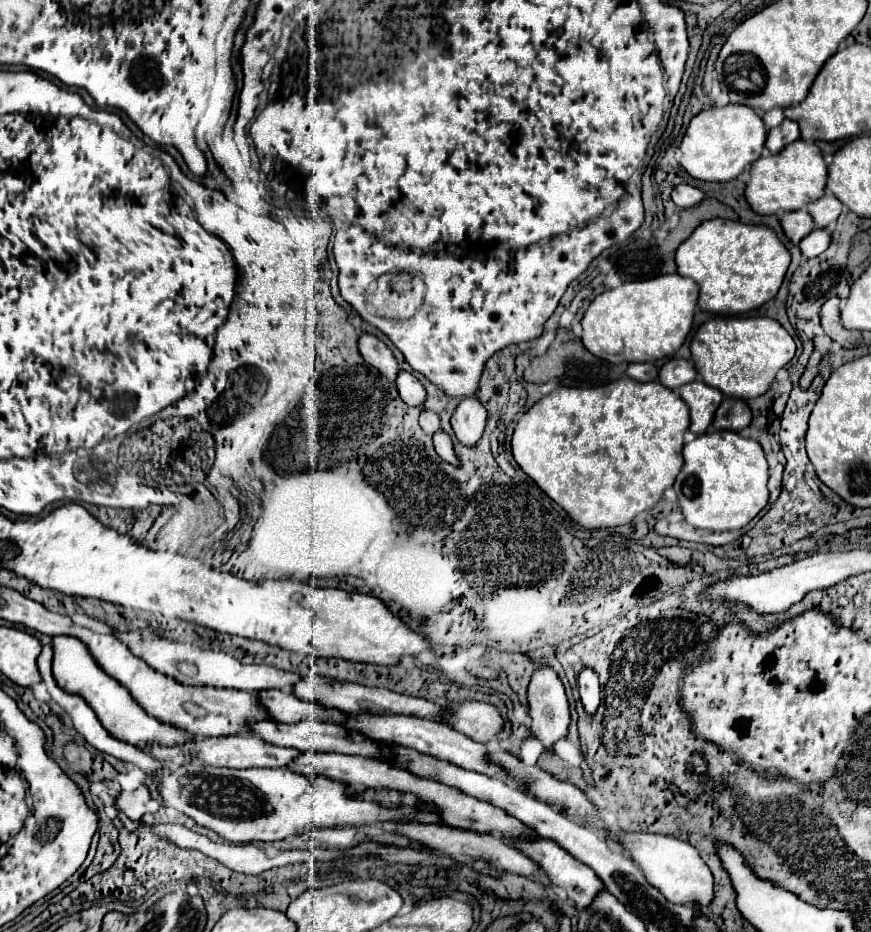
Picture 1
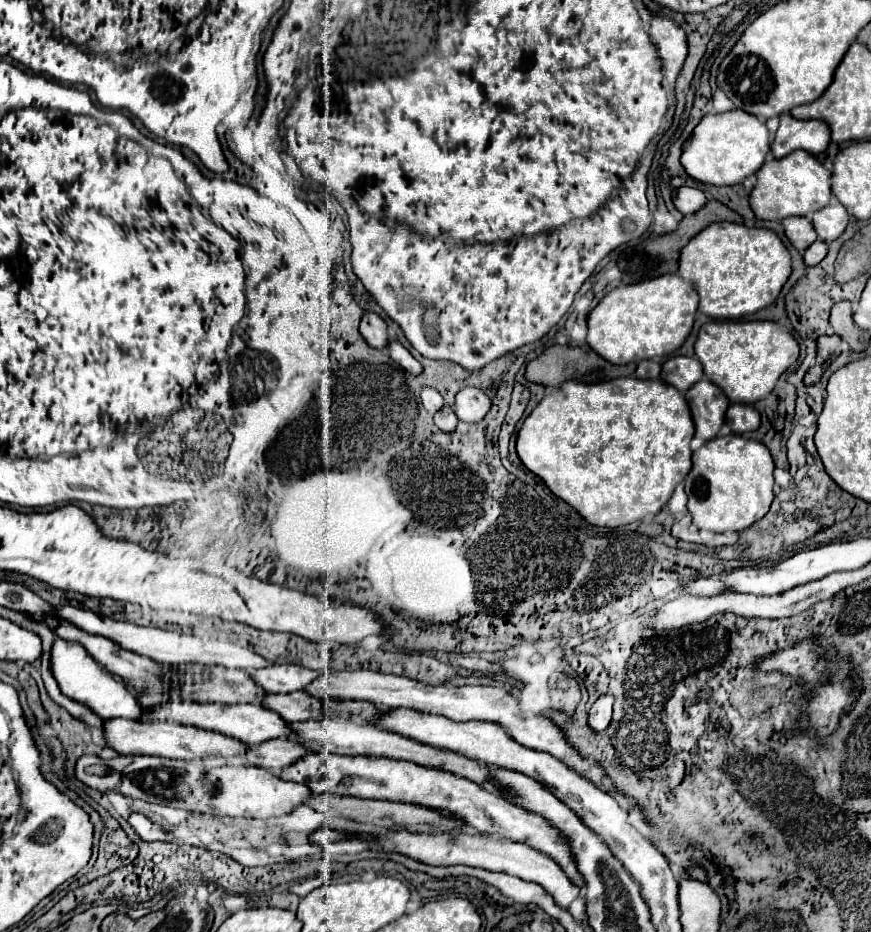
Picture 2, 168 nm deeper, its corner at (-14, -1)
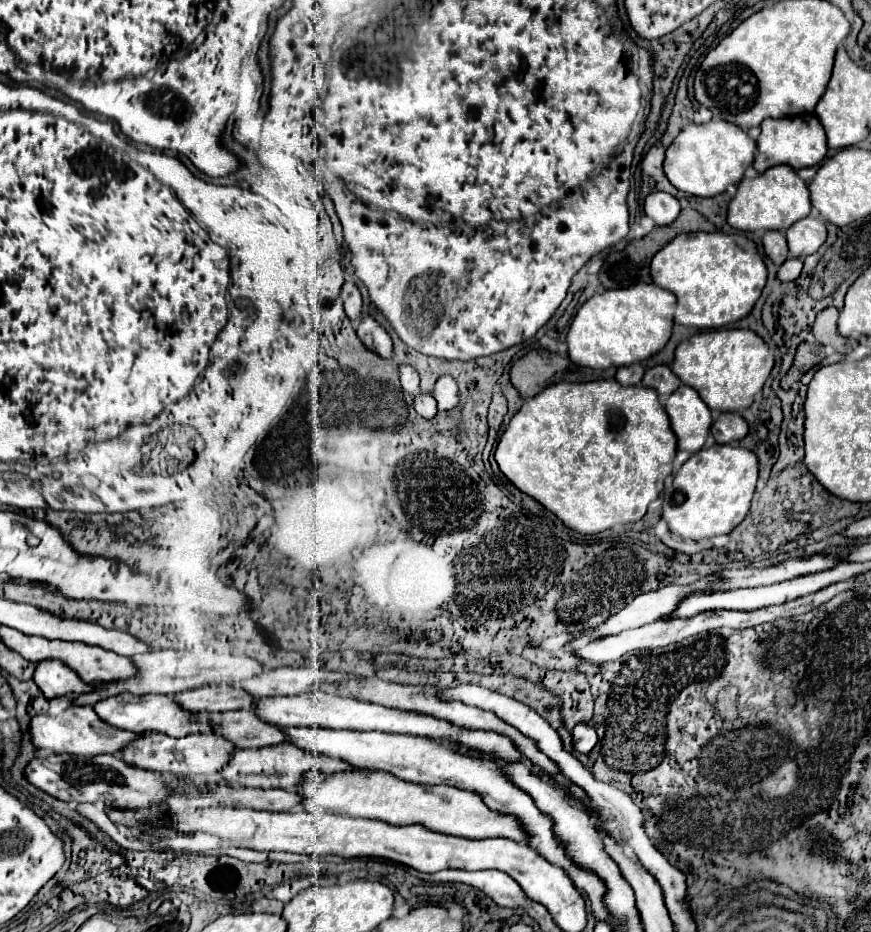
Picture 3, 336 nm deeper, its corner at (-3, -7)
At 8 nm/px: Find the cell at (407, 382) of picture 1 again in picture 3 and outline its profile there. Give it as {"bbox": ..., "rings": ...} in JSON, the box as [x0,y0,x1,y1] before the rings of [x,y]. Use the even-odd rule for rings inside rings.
{"bbox":[356,316,394,358],"rings":[[[362,316],[358,328],[356,328],[356,334],[358,338],[362,340],[362,344],[376,352],[378,356],[382,358],[392,358],[394,356],[394,350],[392,350],[392,338],[388,336],[388,332],[378,324],[374,322],[370,316]]]}

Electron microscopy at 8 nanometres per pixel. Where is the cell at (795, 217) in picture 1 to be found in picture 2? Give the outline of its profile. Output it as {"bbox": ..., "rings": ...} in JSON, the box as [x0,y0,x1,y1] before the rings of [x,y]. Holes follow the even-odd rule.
{"bbox":[783,218,817,252],"rings":[[[785,218],[783,220],[783,230],[785,230],[785,236],[789,238],[791,246],[799,252],[805,252],[815,240],[817,240],[817,234],[815,230],[811,230],[811,220],[809,218]]]}

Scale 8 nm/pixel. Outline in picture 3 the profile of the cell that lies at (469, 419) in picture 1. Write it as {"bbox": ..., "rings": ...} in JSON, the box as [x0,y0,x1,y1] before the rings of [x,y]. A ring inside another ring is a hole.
{"bbox":[434,376,460,412],"rings":[[[440,376],[440,380],[434,386],[434,398],[438,402],[440,412],[450,412],[460,406],[460,396],[458,396],[458,386],[452,376]]]}

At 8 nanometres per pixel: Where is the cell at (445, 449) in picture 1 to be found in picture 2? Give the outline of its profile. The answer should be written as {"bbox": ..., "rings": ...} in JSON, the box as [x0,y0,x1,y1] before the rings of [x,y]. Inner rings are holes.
{"bbox":[433,404,457,432],"rings":[[[445,404],[441,410],[437,410],[437,412],[433,414],[433,418],[435,418],[435,424],[437,424],[443,432],[453,432],[455,426],[457,426],[457,416],[455,416],[453,408],[447,406],[447,404]]]}

